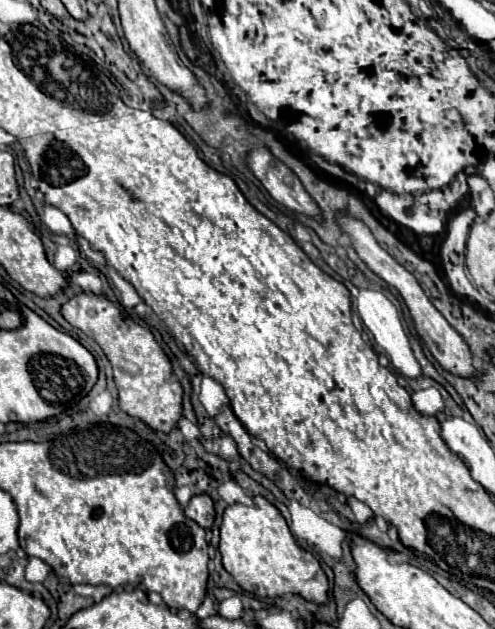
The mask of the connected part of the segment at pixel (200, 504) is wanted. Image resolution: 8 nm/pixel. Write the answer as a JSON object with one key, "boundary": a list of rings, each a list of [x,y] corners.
{"boundary":[[[208,494],[192,496],[190,504],[184,508],[184,514],[194,520],[202,528],[210,528],[214,524],[214,504]]]}

